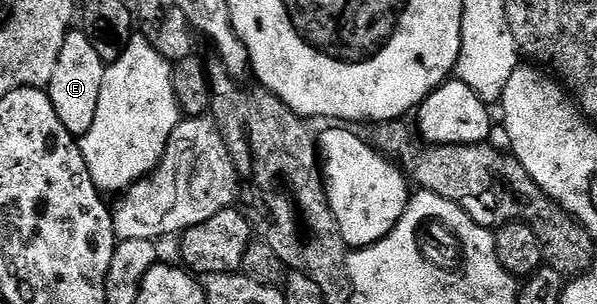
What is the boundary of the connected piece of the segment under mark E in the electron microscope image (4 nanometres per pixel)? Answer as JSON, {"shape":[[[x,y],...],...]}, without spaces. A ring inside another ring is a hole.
{"shape":[[[70,31],[66,35],[47,92],[55,107],[55,115],[59,115],[59,123],[78,139],[91,131],[91,123],[95,123],[95,107],[99,107],[99,91],[103,87],[106,68],[84,31]]]}

